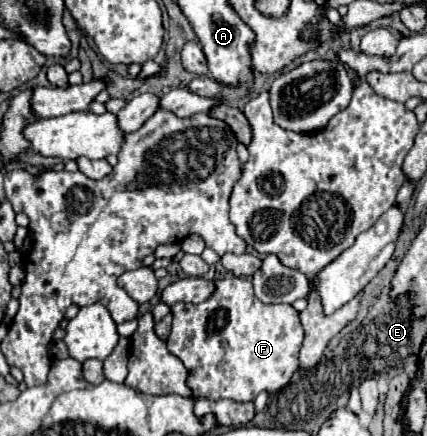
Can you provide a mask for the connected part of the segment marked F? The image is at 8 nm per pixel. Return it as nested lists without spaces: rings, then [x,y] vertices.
[[[246,278],[216,280],[216,292],[202,304],[172,304],[172,332],[168,338],[168,350],[178,356],[190,370],[188,386],[194,396],[210,400],[230,398],[236,402],[250,402],[262,390],[276,392],[284,388],[292,374],[298,370],[298,350],[304,340],[298,312],[290,304],[262,304],[252,290],[252,282]]]

